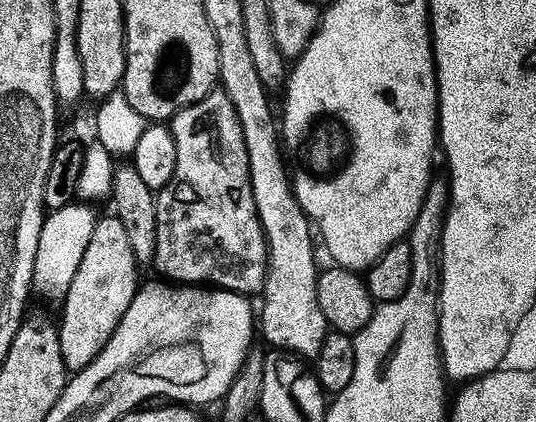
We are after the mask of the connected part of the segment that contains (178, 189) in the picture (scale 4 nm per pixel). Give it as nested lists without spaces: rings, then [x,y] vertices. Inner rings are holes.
[[[178,118],[173,121],[172,131],[174,134],[174,145],[176,146],[176,166],[172,169],[170,181],[168,179],[161,185],[160,191],[157,193],[157,228],[155,230],[155,254],[153,267],[156,269],[159,277],[166,277],[168,274],[176,274],[176,282],[178,282],[178,274],[182,274],[182,282],[190,282],[190,274],[192,272],[182,272],[188,270],[184,266],[188,266],[188,262],[192,262],[192,254],[208,248],[214,256],[218,256],[220,260],[226,256],[234,262],[236,268],[236,292],[243,294],[261,293],[262,288],[266,284],[266,235],[262,233],[262,224],[258,220],[258,211],[256,210],[256,202],[252,194],[252,186],[250,185],[250,168],[248,166],[248,154],[246,153],[246,143],[242,137],[242,123],[237,118],[229,118],[230,120],[218,120],[215,124],[209,124],[206,120],[182,120]]]

